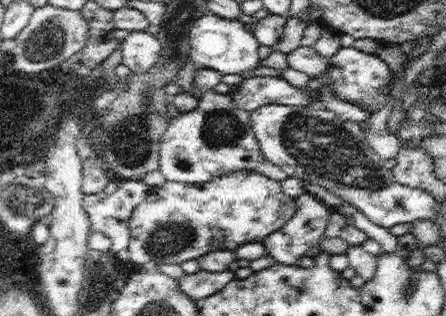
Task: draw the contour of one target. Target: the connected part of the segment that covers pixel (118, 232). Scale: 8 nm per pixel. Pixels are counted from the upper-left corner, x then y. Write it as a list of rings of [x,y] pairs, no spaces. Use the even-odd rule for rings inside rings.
[[[125,179],[117,183],[111,195],[105,195],[89,209],[91,229],[111,239],[111,253],[129,261],[129,219],[133,209],[149,195],[149,187],[141,179]]]

